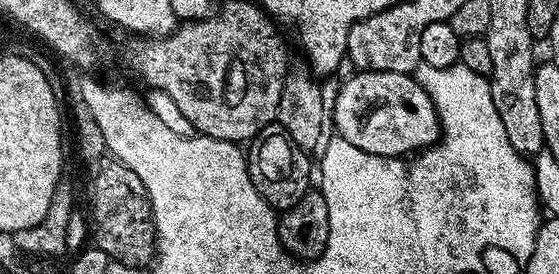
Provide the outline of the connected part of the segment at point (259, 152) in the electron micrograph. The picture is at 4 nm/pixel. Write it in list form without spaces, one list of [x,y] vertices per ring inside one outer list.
[[[278,124],[266,126],[252,141],[251,150],[247,152],[247,171],[257,192],[272,209],[282,212],[297,204],[311,188],[313,166],[309,164],[308,153],[302,150],[290,138],[289,133]]]

